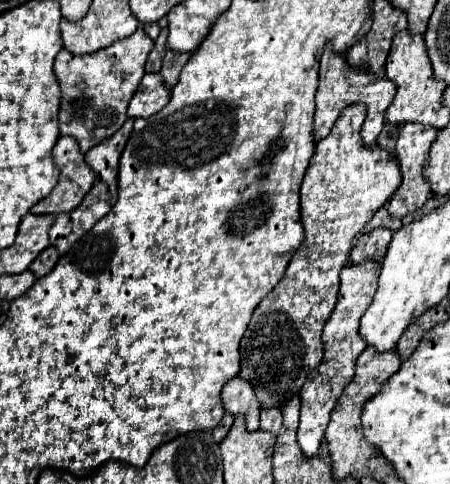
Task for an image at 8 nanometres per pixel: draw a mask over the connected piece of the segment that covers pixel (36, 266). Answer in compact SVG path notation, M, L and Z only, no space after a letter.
M49 246L49 248L45 248L33 262L31 262L31 272L35 274L35 276L45 276L47 272L51 272L51 268L55 266L55 262L57 262L57 258L59 258L59 254L57 254L57 250L55 250L55 246Z

